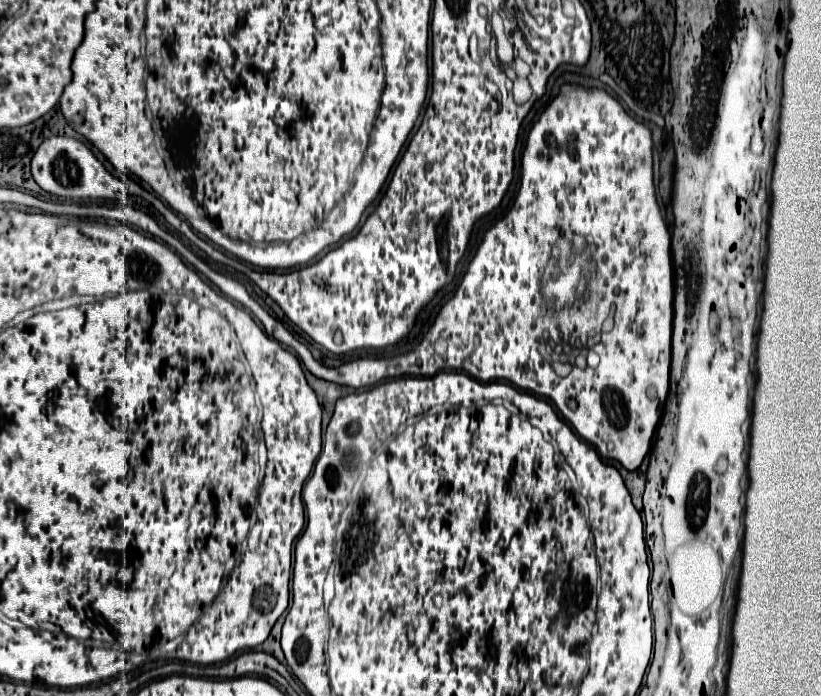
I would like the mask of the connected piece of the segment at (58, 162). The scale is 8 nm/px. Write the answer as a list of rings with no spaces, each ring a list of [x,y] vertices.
[[[52,136],[40,144],[32,158],[32,176],[44,192],[58,198],[124,200],[126,194],[130,194],[130,188],[120,178],[112,176],[80,140],[66,136]]]

